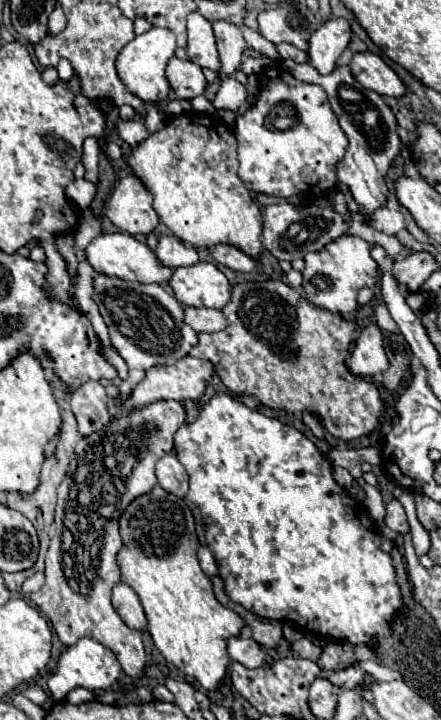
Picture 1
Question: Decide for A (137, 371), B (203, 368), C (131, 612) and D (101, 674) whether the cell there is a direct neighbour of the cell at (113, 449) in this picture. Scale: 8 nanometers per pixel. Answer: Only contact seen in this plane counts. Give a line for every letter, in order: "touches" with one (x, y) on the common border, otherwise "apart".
A: apart
B: touches (154, 401)
C: touches (118, 613)
D: touches (102, 645)

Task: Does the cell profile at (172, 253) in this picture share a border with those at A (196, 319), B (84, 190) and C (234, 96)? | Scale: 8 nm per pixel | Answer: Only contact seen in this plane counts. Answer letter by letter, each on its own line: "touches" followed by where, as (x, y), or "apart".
A: apart
B: apart
C: apart

